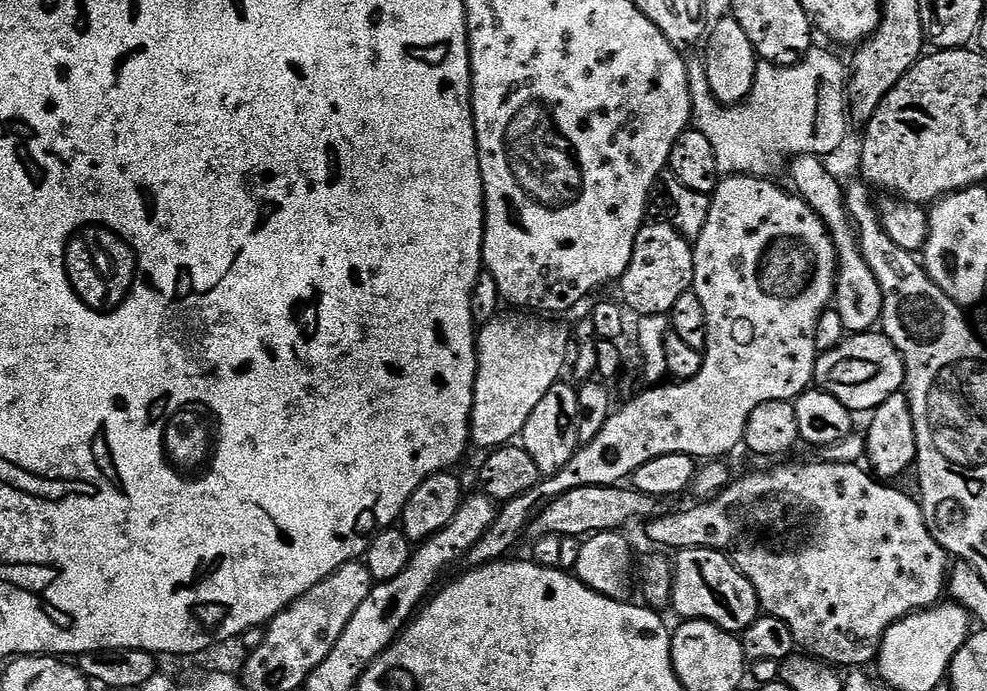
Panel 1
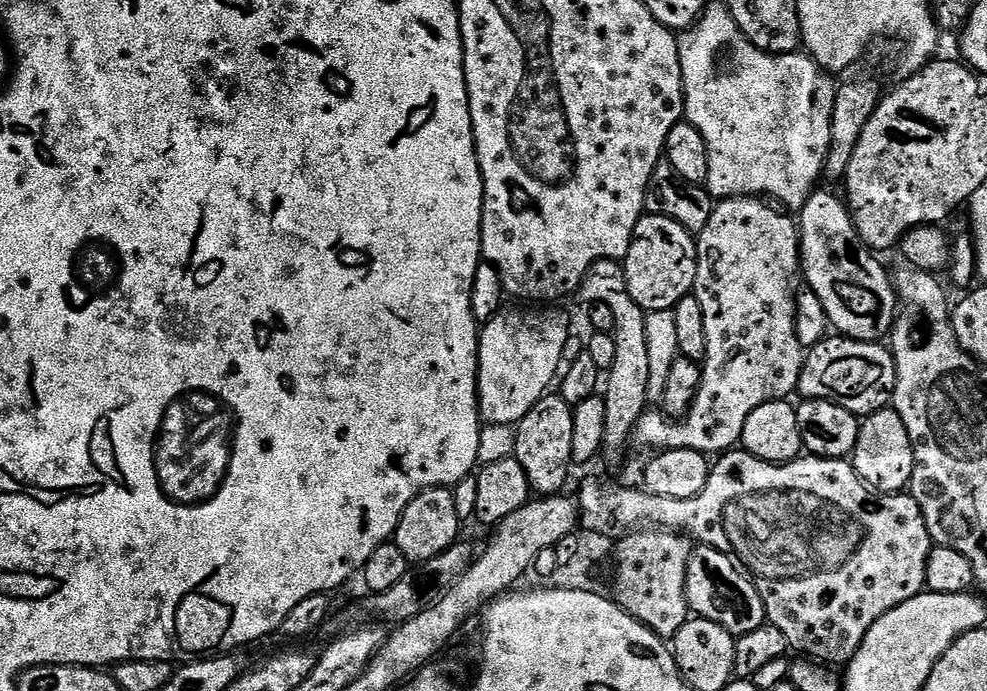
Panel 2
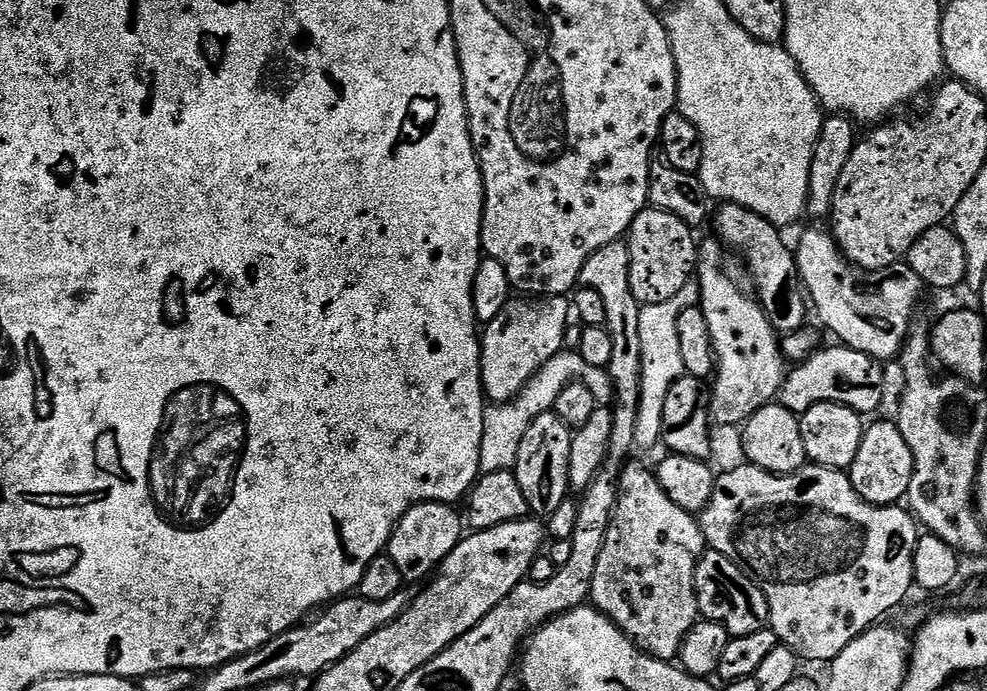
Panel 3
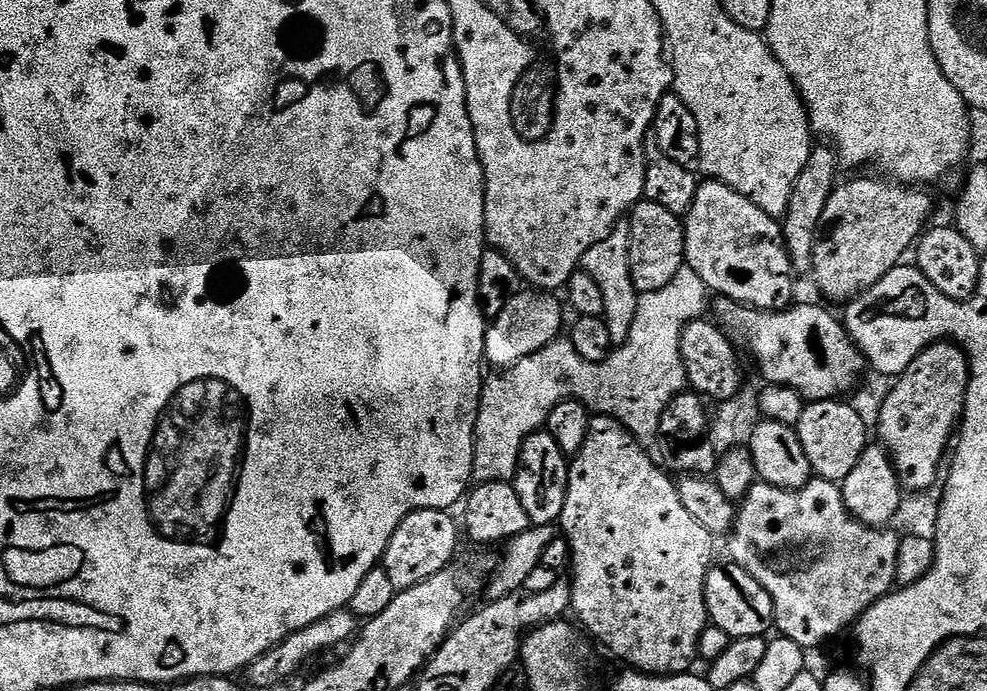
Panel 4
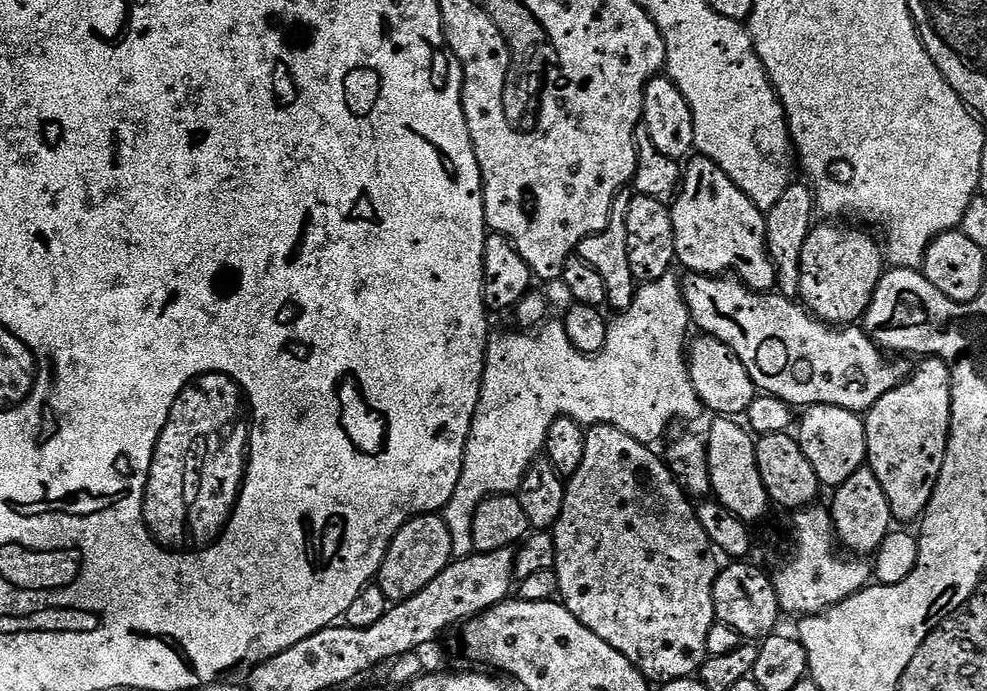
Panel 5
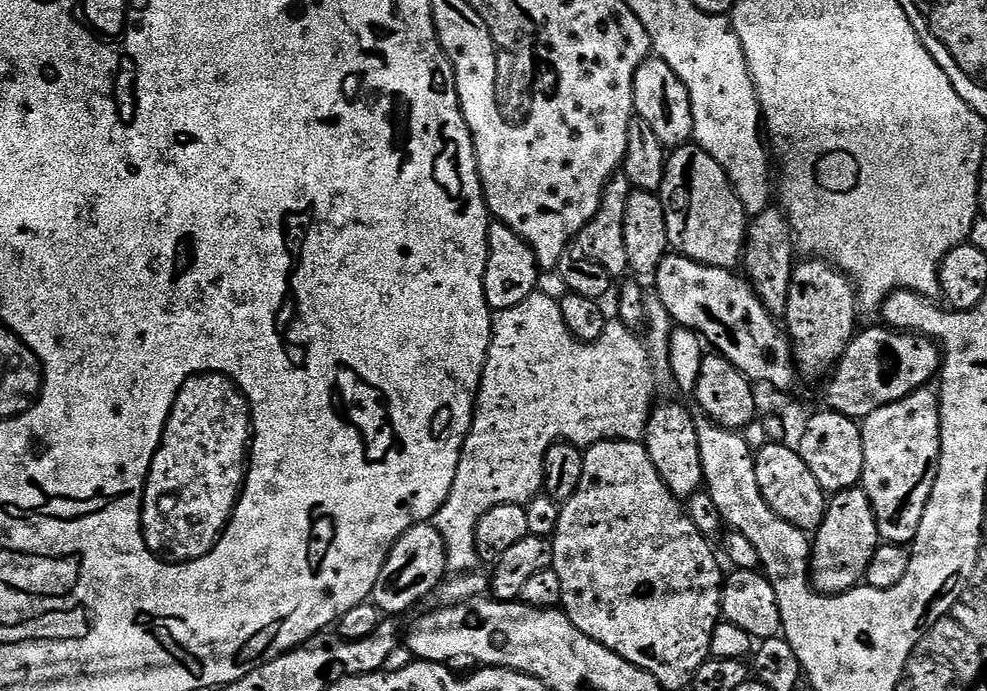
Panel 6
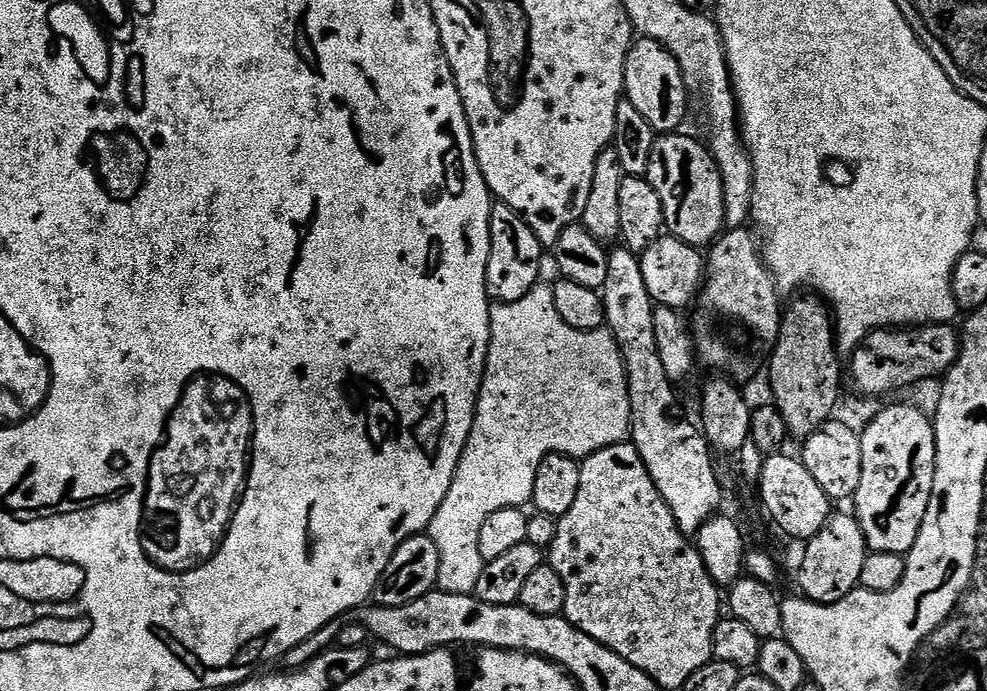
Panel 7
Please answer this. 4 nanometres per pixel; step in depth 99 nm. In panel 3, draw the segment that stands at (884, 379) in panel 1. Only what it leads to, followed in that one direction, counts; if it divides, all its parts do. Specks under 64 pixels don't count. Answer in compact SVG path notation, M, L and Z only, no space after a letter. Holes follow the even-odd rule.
M835 346L812 353L806 360L799 361L796 368L787 373L780 387L778 403L786 410L802 414L819 404L841 404L855 412L872 412L884 400L884 368L881 361L862 354L853 348Z

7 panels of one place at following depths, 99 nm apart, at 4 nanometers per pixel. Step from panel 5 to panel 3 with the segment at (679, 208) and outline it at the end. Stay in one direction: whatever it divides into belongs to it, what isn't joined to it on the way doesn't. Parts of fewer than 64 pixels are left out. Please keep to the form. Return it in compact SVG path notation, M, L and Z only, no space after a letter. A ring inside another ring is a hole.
M721 203L715 209L716 232L721 245L740 252L752 280L756 283L755 295L767 314L768 320L777 333L787 334L798 332L805 327L804 320L810 316L810 304L806 299L806 289L800 279L800 271L796 265L793 249L783 240L781 229L776 228L766 218L754 214L737 204ZM729 244L729 245L728 245Z

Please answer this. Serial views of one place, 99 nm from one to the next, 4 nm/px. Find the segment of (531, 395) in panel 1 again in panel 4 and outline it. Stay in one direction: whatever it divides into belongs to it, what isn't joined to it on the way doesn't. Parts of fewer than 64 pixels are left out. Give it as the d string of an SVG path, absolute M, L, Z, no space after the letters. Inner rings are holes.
M521 290L506 302L502 314L491 317L490 327L484 333L484 355L489 365L497 364L497 369L503 370L509 364L517 364L522 358L542 350L561 335L561 301L552 296L555 295L548 290Z

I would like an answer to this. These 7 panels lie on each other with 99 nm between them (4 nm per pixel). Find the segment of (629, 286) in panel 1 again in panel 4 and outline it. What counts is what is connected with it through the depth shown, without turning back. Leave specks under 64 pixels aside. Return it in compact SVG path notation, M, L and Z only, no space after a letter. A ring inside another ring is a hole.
M641 199L630 209L630 274L636 291L643 294L662 290L674 282L674 274L686 266L684 258L684 226L681 217L670 214L663 206Z

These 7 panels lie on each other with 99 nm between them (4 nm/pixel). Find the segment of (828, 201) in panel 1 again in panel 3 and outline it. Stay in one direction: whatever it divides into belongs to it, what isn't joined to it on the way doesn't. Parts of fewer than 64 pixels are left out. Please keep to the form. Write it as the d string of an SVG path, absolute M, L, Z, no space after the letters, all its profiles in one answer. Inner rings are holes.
M812 226L809 232L800 236L800 245L795 245L794 255L796 265L800 271L800 279L806 289L807 299L811 307L820 315L820 320L837 336L839 343L845 348L853 348L867 356L873 356L881 362L895 361L902 351L902 335L907 333L908 315L912 307L920 300L922 285L918 274L907 266L893 266L885 268L883 272L869 272L863 278L861 269L848 263L848 259L841 254L836 247L836 239L832 237L831 231L820 229L820 226Z

